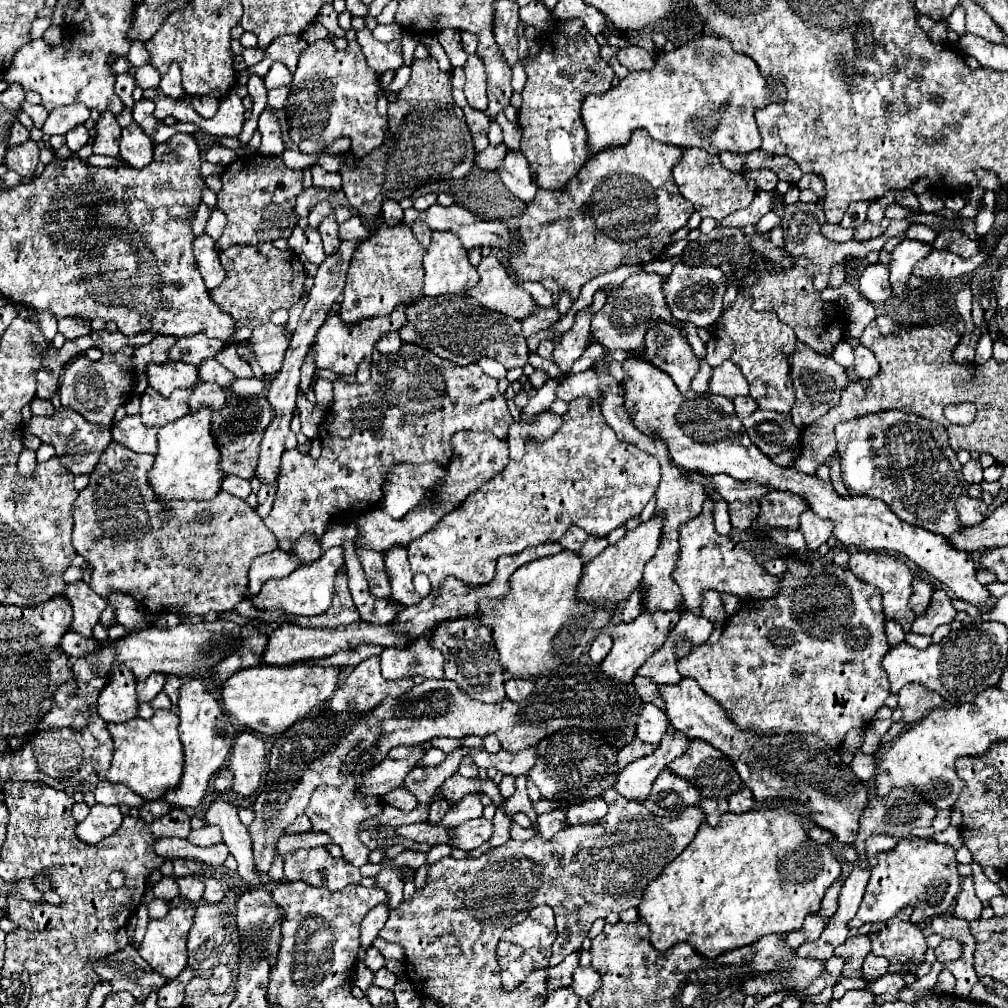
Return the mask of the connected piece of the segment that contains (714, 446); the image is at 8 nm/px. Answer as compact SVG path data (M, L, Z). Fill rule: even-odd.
M630 358L622 364L622 368L628 374L628 380L624 382L626 404L634 414L636 426L648 434L658 434L666 442L676 466L682 466L690 472L698 470L708 476L728 474L736 480L758 480L760 484L766 484L774 490L788 490L792 494L798 494L810 504L812 512L834 522L834 536L844 546L856 550L900 552L930 576L934 576L956 598L974 606L988 600L988 590L976 580L976 568L968 552L956 550L950 540L940 534L900 520L880 498L844 498L834 490L830 480L804 476L794 468L776 466L752 444L752 440L744 432L742 422L736 418L732 400L714 394L698 394L694 390L682 394L666 372L660 372L644 358Z

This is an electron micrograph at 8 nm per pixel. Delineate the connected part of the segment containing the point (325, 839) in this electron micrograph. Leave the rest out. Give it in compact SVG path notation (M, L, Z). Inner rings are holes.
M308 832L308 834L286 834L280 840L280 848L284 852L296 850L296 848L310 848L310 846L328 846L332 844L332 838L326 832Z

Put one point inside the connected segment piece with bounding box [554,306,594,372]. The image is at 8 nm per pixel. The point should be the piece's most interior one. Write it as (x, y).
(574, 342)

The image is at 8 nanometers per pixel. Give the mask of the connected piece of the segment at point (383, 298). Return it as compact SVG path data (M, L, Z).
M383 224L374 236L364 244L358 244L352 254L350 268L346 274L346 286L342 292L344 312L340 312L340 318L346 320L346 324L352 324L370 316L386 316L398 304L412 304L420 300L424 296L424 252L426 250L418 244L408 226L399 224L389 227Z

